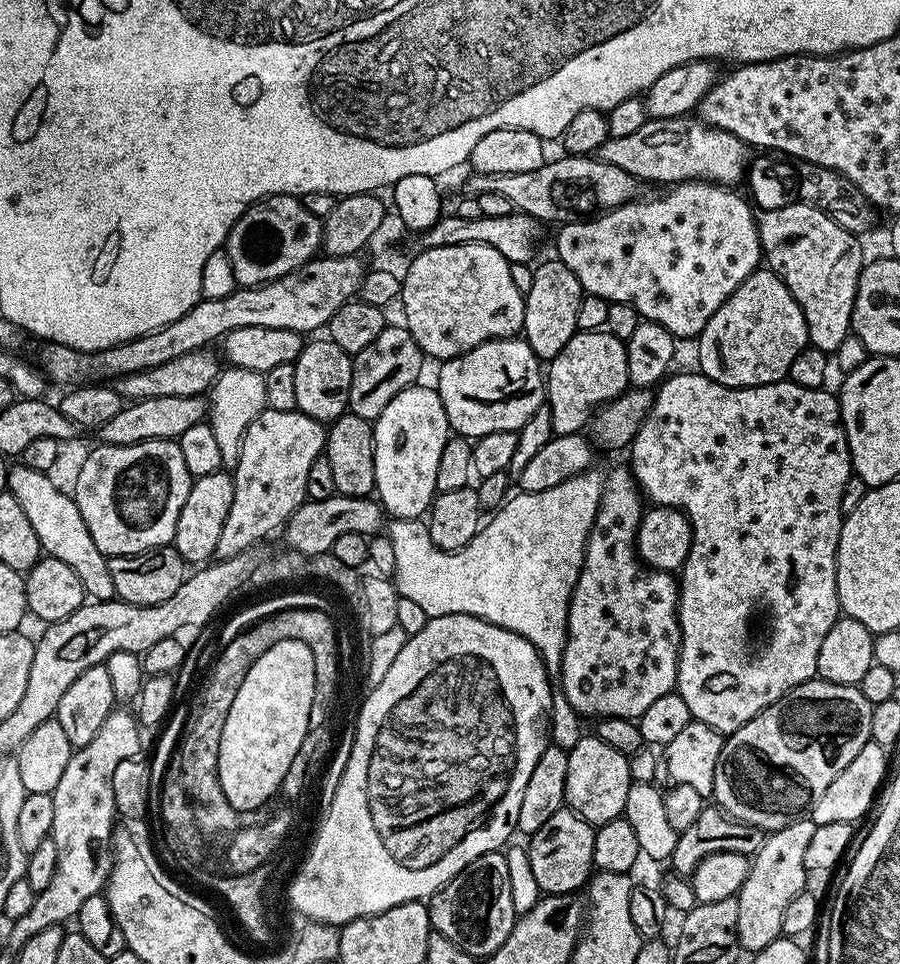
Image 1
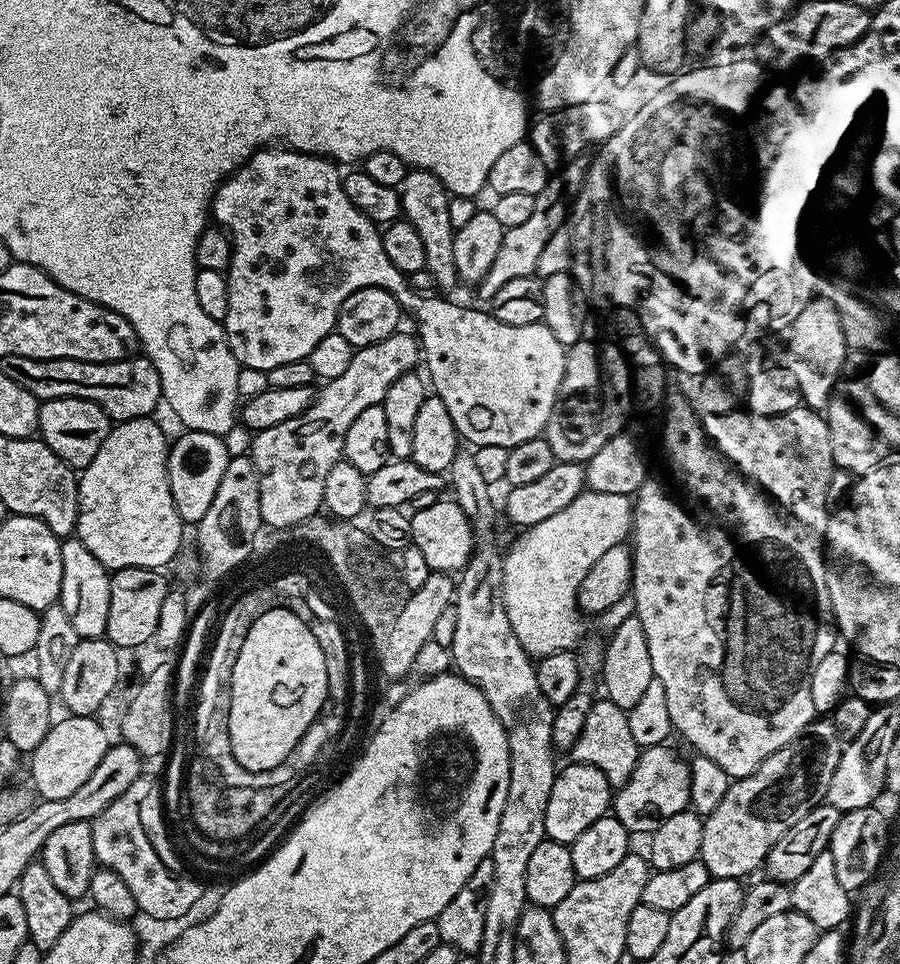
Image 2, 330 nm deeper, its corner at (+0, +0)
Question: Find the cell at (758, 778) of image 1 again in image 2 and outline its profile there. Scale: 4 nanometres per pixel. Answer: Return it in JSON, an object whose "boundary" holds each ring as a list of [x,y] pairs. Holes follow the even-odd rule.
{"boundary":[[[817,718],[806,725],[802,734],[794,738],[782,750],[770,754],[766,762],[762,762],[754,770],[754,774],[743,776],[740,780],[732,780],[726,794],[722,794],[722,802],[714,806],[710,815],[703,817],[701,862],[706,866],[709,877],[721,880],[730,878],[740,880],[748,876],[756,867],[763,865],[768,859],[770,850],[794,826],[794,822],[802,822],[810,810],[825,803],[830,790],[830,778],[834,778],[834,770],[838,770],[840,753],[842,751],[842,737],[836,731],[835,724],[828,718]]]}

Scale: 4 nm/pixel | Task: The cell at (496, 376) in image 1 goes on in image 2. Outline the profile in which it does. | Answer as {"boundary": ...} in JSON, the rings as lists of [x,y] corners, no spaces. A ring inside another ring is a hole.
{"boundary":[[[269,146],[267,148],[261,148],[260,151],[255,152],[253,156],[250,157],[247,164],[244,164],[237,172],[232,173],[231,176],[225,178],[225,180],[220,183],[220,187],[216,189],[215,196],[212,197],[212,207],[210,209],[210,216],[213,221],[223,231],[228,233],[228,243],[232,245],[232,256],[228,260],[228,267],[226,269],[226,275],[228,278],[228,293],[230,294],[230,306],[226,310],[226,318],[223,320],[224,333],[228,339],[228,345],[230,350],[234,354],[234,358],[239,362],[241,368],[253,368],[254,370],[260,370],[262,372],[269,372],[274,370],[274,366],[283,366],[285,362],[298,362],[299,360],[307,360],[309,354],[314,350],[314,346],[318,346],[318,342],[322,342],[322,338],[326,333],[333,331],[334,321],[338,310],[342,306],[342,302],[346,298],[350,298],[350,294],[354,294],[354,290],[362,290],[363,288],[384,288],[387,292],[394,297],[400,304],[401,313],[407,314],[408,312],[412,315],[412,320],[416,323],[416,330],[414,330],[415,335],[418,337],[418,343],[422,349],[422,360],[423,363],[428,363],[428,372],[426,371],[427,379],[430,381],[431,391],[438,398],[442,398],[442,402],[446,402],[446,410],[450,410],[450,418],[454,418],[454,426],[456,427],[457,433],[465,441],[468,440],[472,443],[472,446],[476,448],[481,448],[482,446],[502,446],[503,448],[509,449],[514,446],[518,446],[518,442],[526,442],[527,440],[533,440],[534,437],[541,435],[544,428],[548,424],[548,419],[550,418],[550,410],[554,410],[554,402],[556,401],[556,395],[558,394],[558,386],[562,382],[562,374],[564,373],[564,354],[566,351],[565,345],[558,342],[558,338],[554,338],[554,334],[550,334],[550,330],[546,327],[543,322],[539,324],[531,324],[530,326],[506,326],[506,322],[498,322],[492,316],[491,311],[484,310],[484,312],[479,312],[476,308],[463,308],[460,304],[455,304],[452,300],[442,300],[441,295],[438,294],[421,294],[421,291],[412,287],[411,279],[405,273],[398,270],[398,266],[394,266],[394,262],[390,262],[390,258],[386,258],[386,250],[382,250],[382,232],[377,225],[372,223],[370,218],[366,218],[366,214],[362,214],[360,210],[348,198],[346,198],[346,192],[344,190],[344,181],[342,179],[342,172],[339,167],[333,161],[329,160],[327,156],[311,156],[305,152],[296,152],[292,148],[286,148],[283,146]]]}

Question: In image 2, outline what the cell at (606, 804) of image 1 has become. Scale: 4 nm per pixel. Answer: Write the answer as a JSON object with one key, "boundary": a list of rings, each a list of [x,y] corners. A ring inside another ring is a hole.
{"boundary":[[[568,762],[556,773],[556,781],[550,790],[550,802],[546,802],[544,834],[547,839],[571,846],[574,838],[586,830],[586,826],[598,822],[610,808],[614,799],[614,789],[608,783],[606,774],[589,764]]]}

